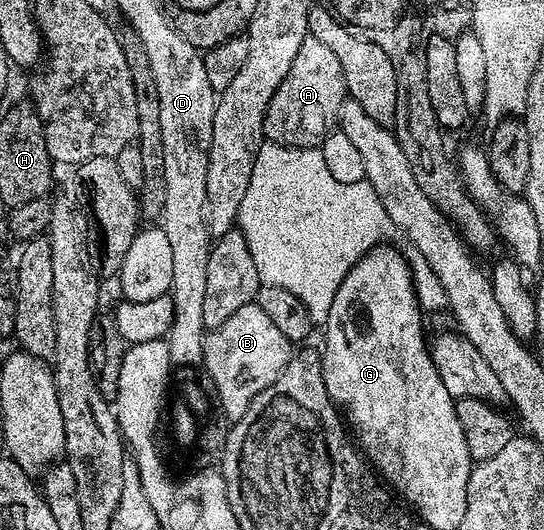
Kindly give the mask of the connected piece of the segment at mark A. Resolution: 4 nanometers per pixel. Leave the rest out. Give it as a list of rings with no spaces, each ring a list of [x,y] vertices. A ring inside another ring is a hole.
[[[311,35],[305,37],[287,75],[283,75],[283,83],[279,83],[275,95],[271,95],[271,103],[267,103],[263,119],[264,140],[300,149],[320,146],[346,99],[343,67],[339,58],[329,50],[327,43]]]

